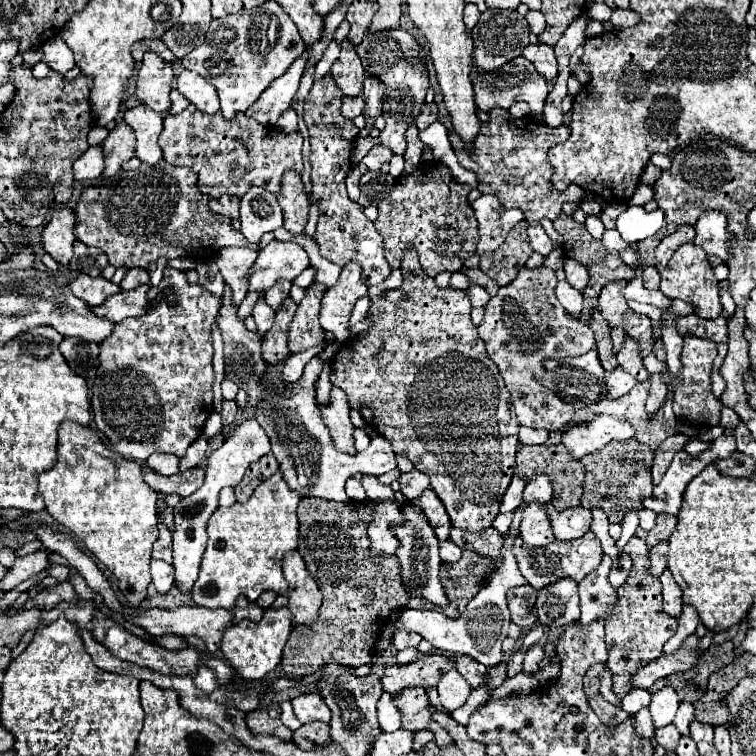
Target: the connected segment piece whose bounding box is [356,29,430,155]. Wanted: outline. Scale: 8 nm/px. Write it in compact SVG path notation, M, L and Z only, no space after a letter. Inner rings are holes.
M388 29L382 33L366 33L362 43L356 47L356 53L362 61L364 75L378 77L384 85L384 119L386 127L380 133L382 145L386 145L390 151L404 155L406 151L406 129L414 121L414 117L420 113L420 107L424 103L424 95L428 85L428 69L424 65L424 57L420 55L420 43L416 37L404 29Z

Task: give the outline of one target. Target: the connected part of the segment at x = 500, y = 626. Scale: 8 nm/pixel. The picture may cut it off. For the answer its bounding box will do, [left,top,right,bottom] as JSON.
[400,533,526,667]

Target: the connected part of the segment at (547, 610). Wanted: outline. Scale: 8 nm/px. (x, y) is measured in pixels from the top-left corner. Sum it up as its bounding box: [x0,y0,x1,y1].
[536,579,580,627]

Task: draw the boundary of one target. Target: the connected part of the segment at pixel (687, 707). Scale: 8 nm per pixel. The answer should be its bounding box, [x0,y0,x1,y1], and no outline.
[674,703,694,735]

